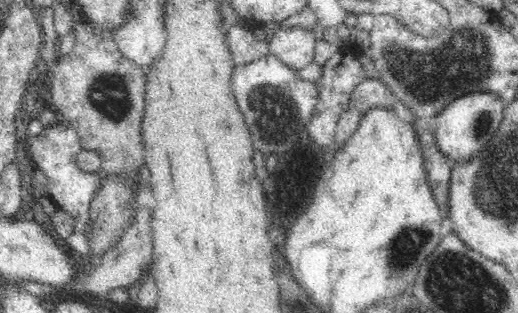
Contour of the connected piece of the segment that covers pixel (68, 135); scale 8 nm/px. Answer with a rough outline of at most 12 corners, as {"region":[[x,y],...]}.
{"region":[[65,122],[29,136],[48,197],[93,230],[89,209],[102,175],[83,173],[77,131]]}

